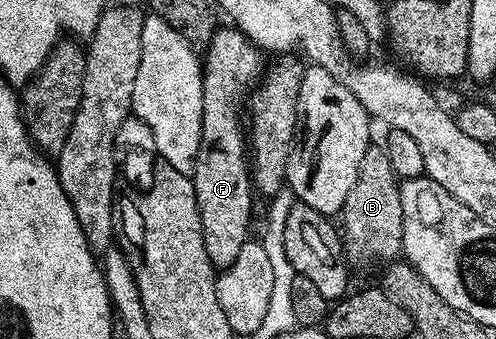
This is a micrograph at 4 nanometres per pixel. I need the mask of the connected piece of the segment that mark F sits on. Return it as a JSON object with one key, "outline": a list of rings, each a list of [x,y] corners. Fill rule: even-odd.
{"outline":[[[227,26],[216,30],[202,55],[202,133],[196,168],[190,176],[200,210],[206,253],[216,269],[228,268],[234,257],[238,257],[238,249],[242,249],[242,245],[250,239],[248,222],[252,219],[254,186],[250,174],[246,131],[245,128],[244,131],[240,128],[236,102],[259,84],[266,70],[265,56],[260,48],[235,26]]]}

